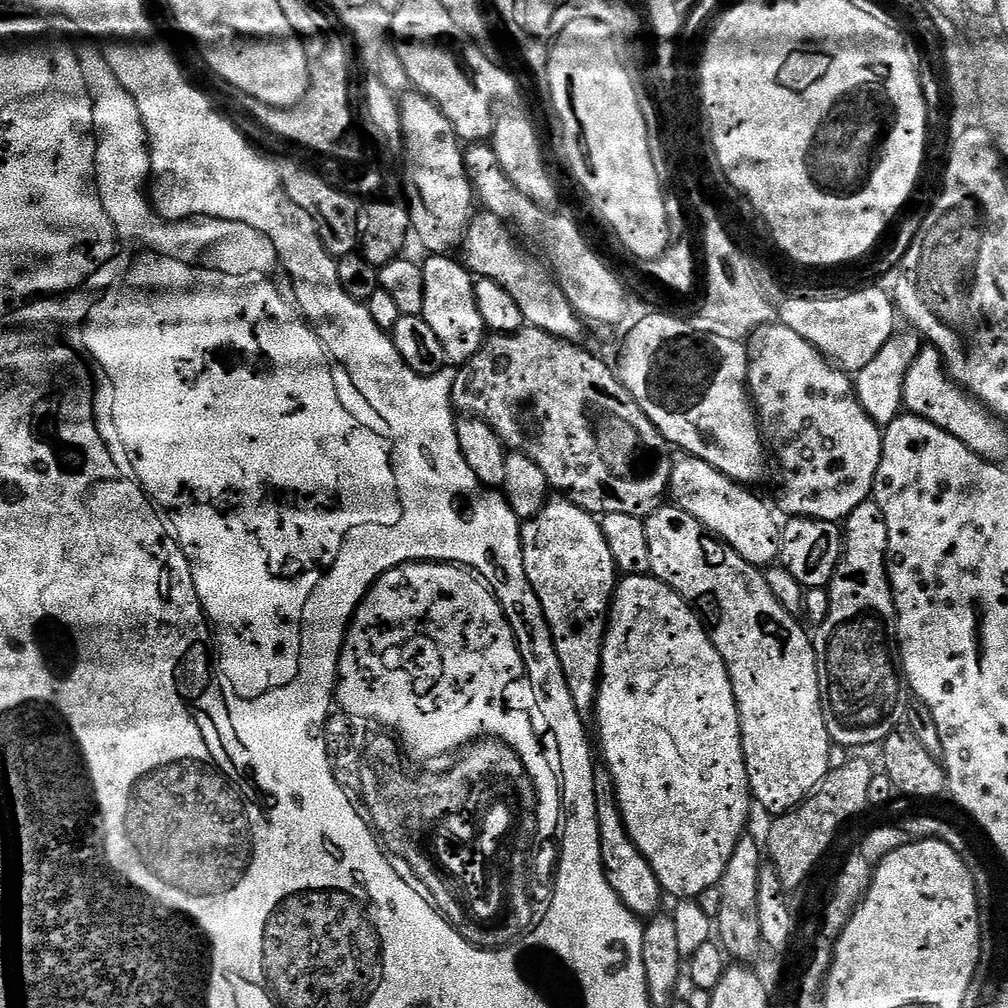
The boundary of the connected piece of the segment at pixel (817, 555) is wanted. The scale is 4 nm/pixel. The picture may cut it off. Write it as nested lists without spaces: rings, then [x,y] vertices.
[[[792,518],[787,523],[788,525],[785,523],[782,528],[779,559],[779,563],[784,564],[785,569],[780,568],[781,566],[769,567],[766,577],[773,594],[782,606],[789,610],[800,610],[805,607],[806,595],[805,589],[800,589],[800,584],[811,585],[811,580],[819,572],[826,571],[828,567],[829,571],[833,567],[834,560],[831,560],[831,556],[839,557],[842,552],[842,528],[839,523],[830,520]]]

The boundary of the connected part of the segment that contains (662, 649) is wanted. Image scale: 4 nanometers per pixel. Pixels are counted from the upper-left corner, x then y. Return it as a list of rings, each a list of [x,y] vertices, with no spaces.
[[[653,575],[646,576],[624,576],[616,585],[616,594],[612,602],[610,609],[610,619],[606,625],[606,631],[604,634],[604,661],[600,664],[600,690],[597,693],[596,706],[594,709],[594,717],[596,716],[596,724],[600,727],[600,746],[604,750],[604,758],[608,762],[606,764],[607,771],[611,772],[612,780],[616,783],[616,796],[620,799],[620,812],[624,815],[624,823],[628,827],[628,833],[630,834],[632,841],[638,846],[639,850],[645,858],[650,862],[652,869],[654,870],[661,889],[665,893],[668,892],[675,898],[699,898],[704,895],[705,892],[715,889],[717,885],[724,879],[724,872],[728,869],[728,864],[732,860],[732,856],[736,853],[737,846],[740,845],[742,837],[745,835],[744,827],[748,824],[748,811],[754,807],[753,791],[749,787],[748,781],[748,766],[745,760],[745,747],[744,736],[741,732],[741,722],[739,707],[736,705],[735,690],[732,685],[731,675],[728,673],[728,667],[724,664],[723,656],[720,650],[713,644],[709,629],[705,626],[698,617],[692,613],[694,610],[693,605],[688,603],[675,592],[670,586],[664,584],[662,581],[657,580]]]

